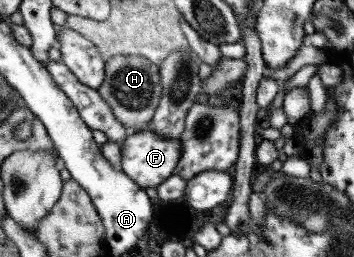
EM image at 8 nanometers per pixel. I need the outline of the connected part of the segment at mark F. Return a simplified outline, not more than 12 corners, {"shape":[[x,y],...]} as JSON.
{"shape":[[150,130],[122,141],[121,171],[142,189],[175,174],[182,140]]}

